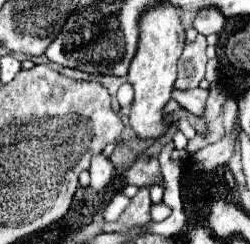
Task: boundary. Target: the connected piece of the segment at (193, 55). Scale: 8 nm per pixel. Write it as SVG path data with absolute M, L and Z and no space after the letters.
M197 35L193 43L187 43L181 57L179 57L179 71L177 71L177 89L191 89L199 87L199 81L205 77L205 65L207 65L207 55L205 55L205 35Z

